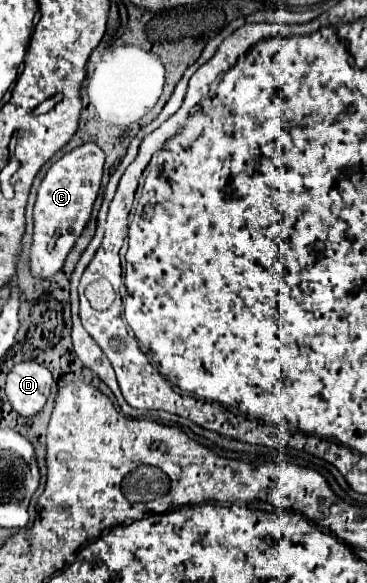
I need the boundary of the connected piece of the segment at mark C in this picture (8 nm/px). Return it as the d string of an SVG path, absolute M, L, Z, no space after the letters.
M92 142L74 148L50 166L38 188L38 198L34 204L34 238L28 262L30 274L34 278L48 280L62 270L68 252L84 232L84 226L90 222L92 208L102 184L102 166L104 152Z

